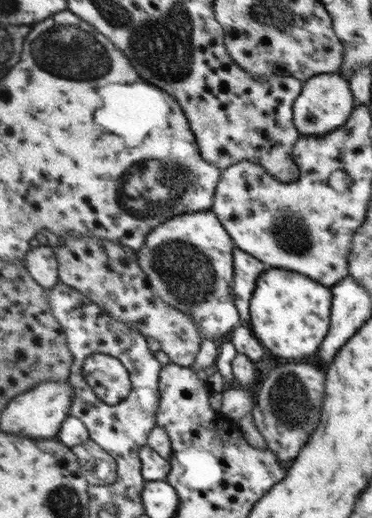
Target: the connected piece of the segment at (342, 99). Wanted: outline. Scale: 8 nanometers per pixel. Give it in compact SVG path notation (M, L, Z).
M319 74L303 81L303 91L295 101L295 124L301 136L322 136L339 129L351 117L353 92L341 74Z

